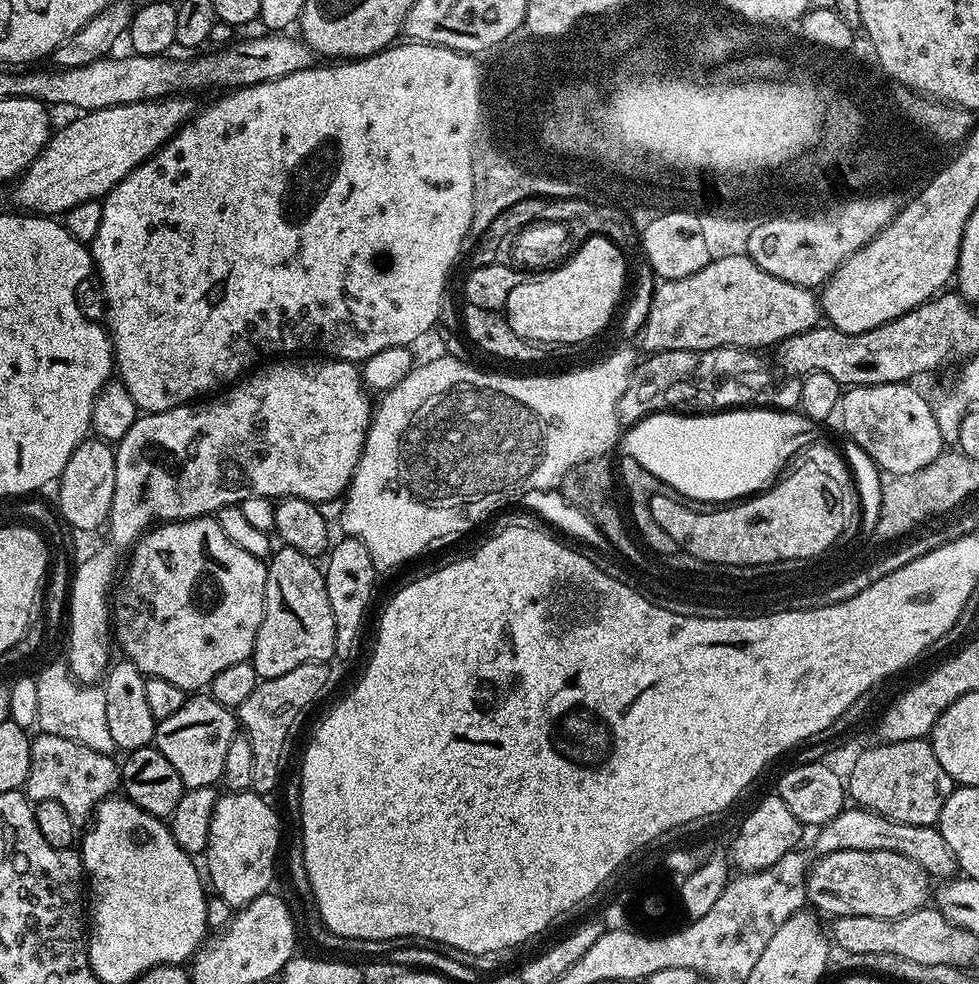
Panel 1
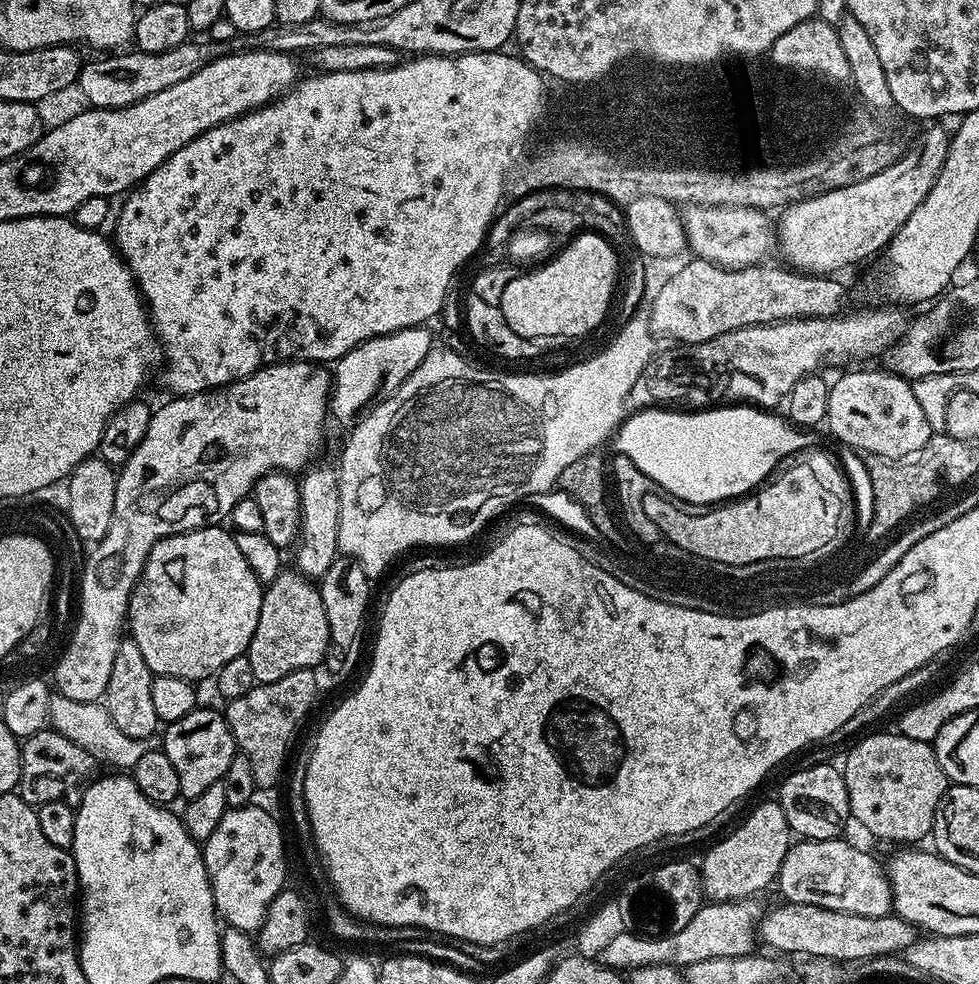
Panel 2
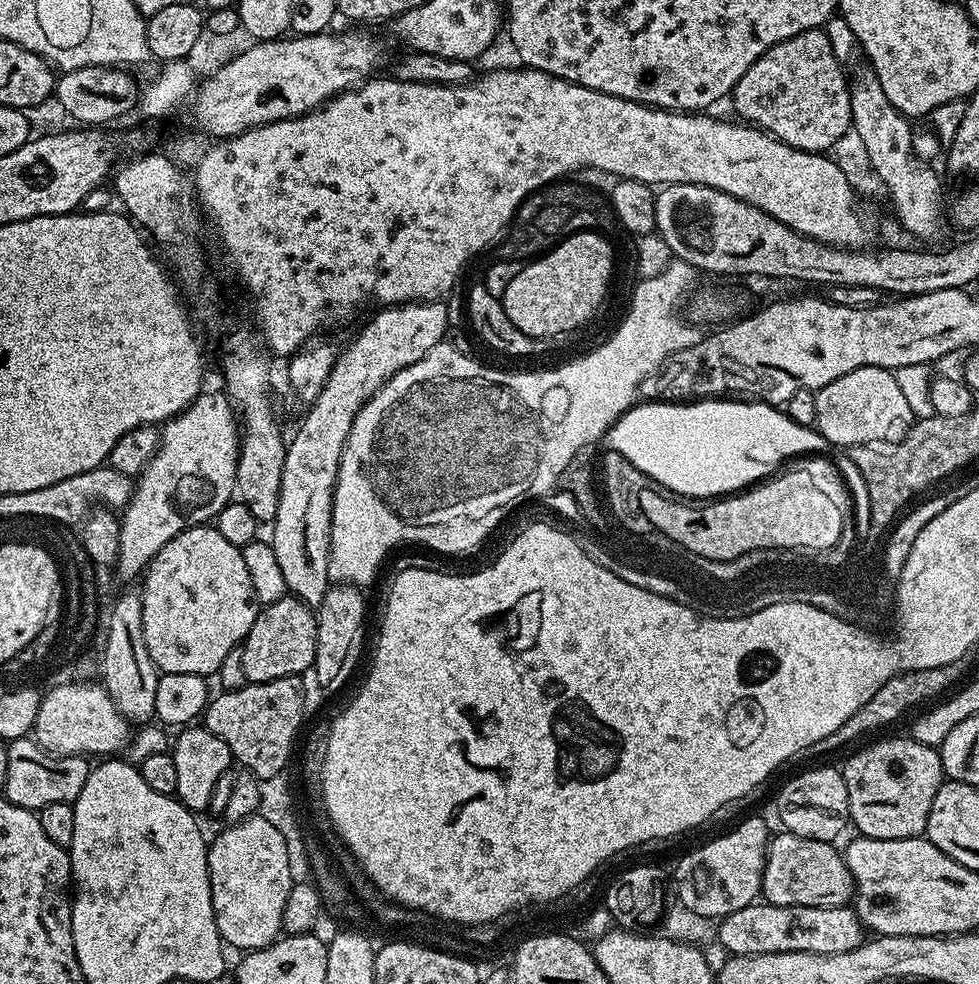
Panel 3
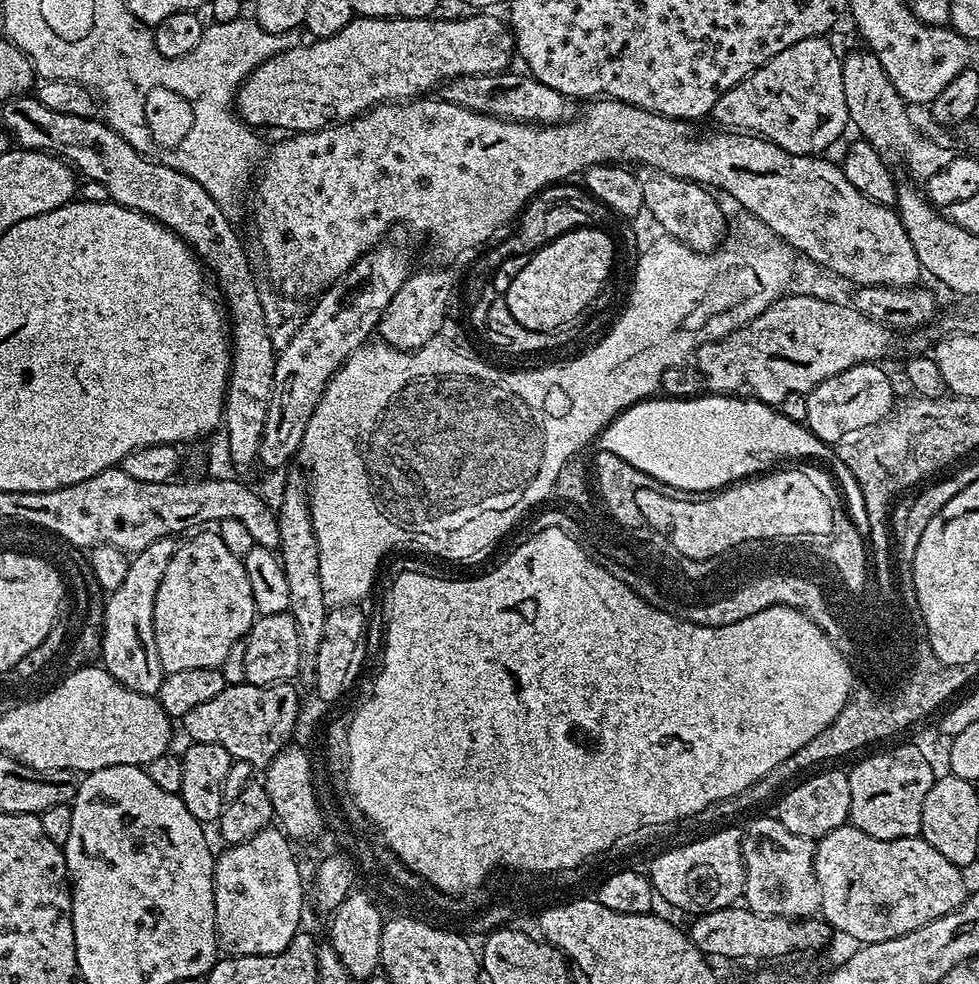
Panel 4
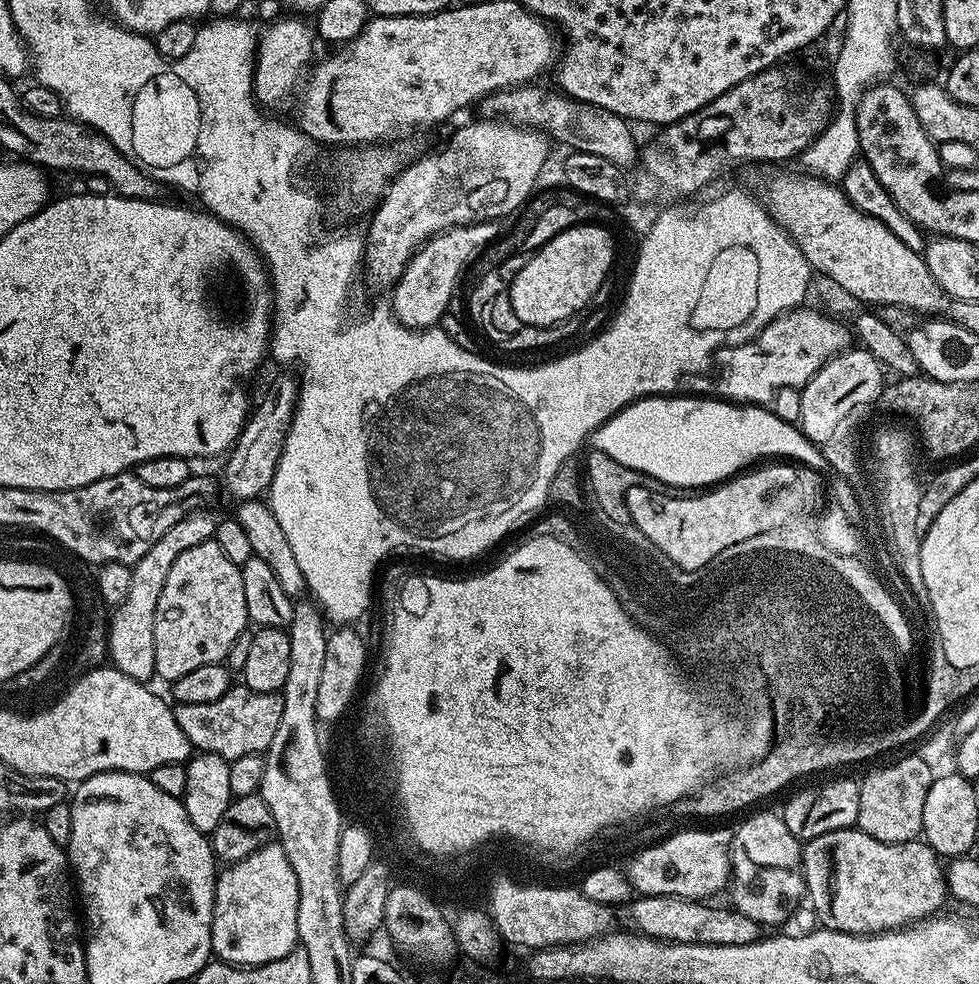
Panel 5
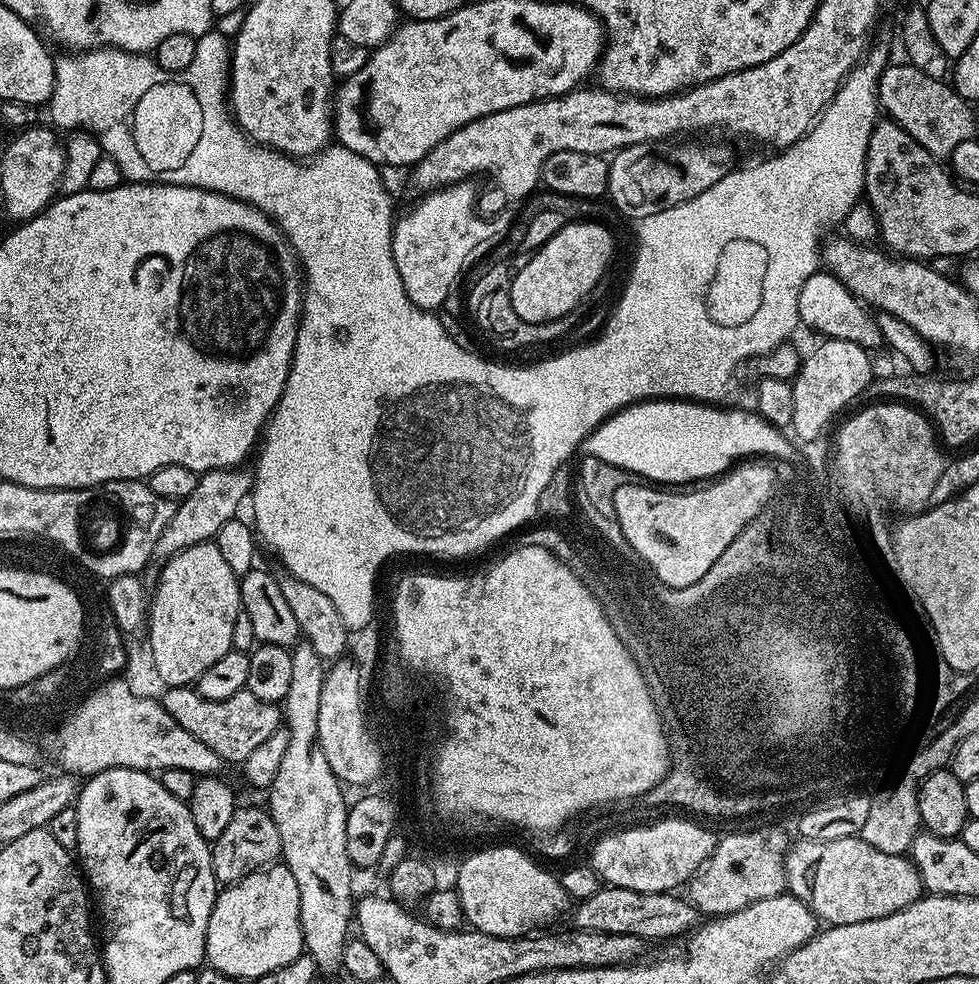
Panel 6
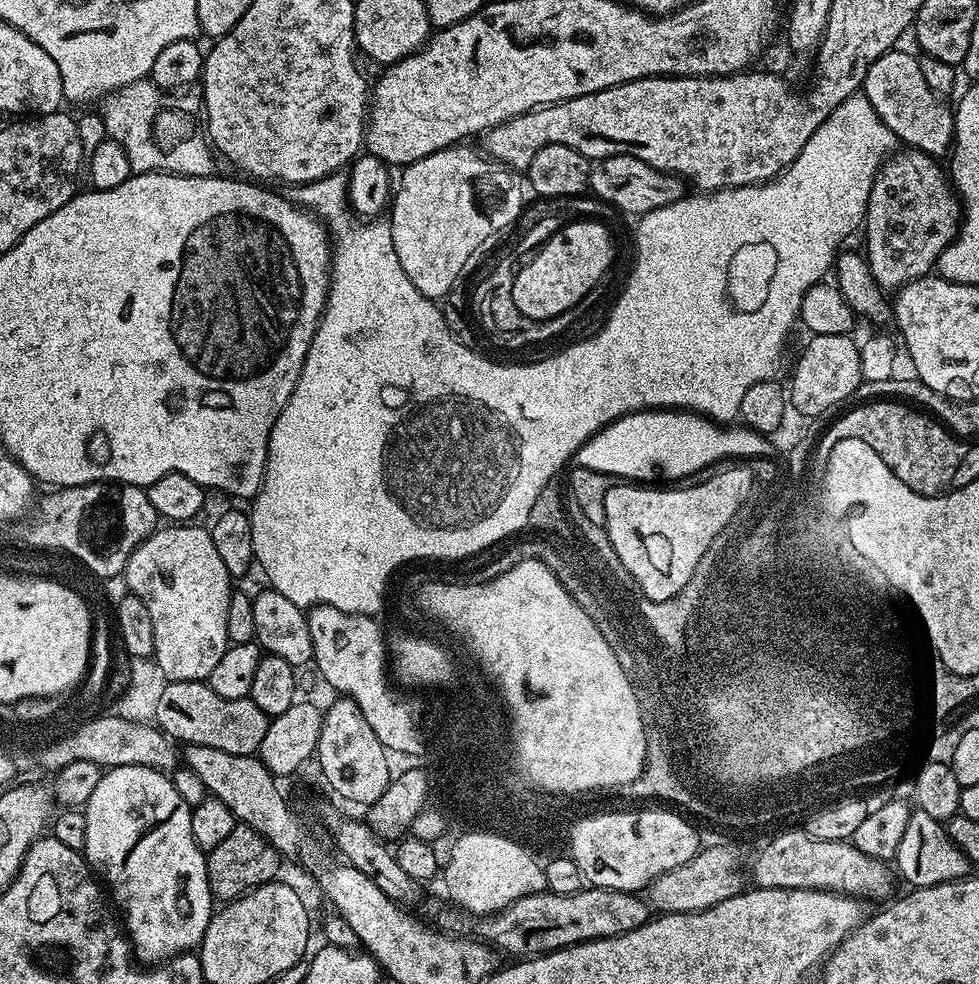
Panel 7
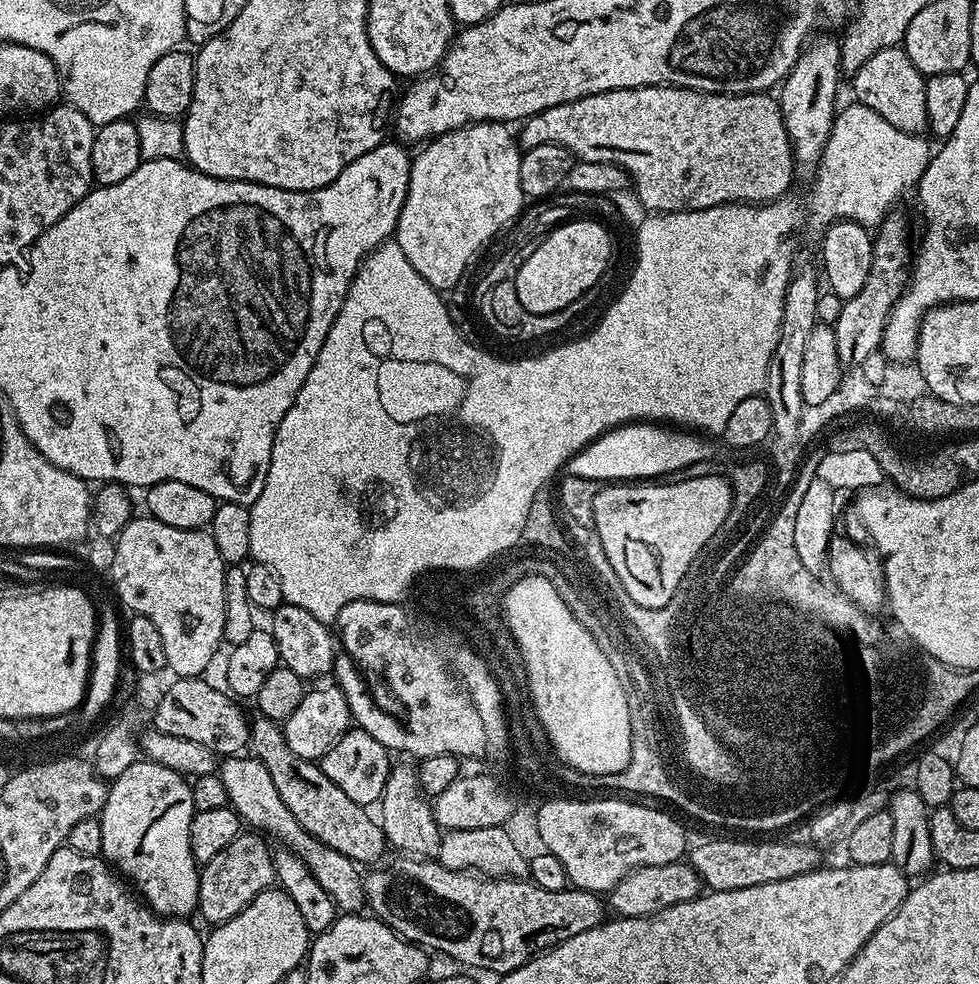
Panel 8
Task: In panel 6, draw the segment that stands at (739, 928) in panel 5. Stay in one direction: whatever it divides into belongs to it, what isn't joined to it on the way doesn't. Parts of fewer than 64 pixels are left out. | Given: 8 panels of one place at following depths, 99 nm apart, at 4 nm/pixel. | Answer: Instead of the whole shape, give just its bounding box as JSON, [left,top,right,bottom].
[576,886,702,940]

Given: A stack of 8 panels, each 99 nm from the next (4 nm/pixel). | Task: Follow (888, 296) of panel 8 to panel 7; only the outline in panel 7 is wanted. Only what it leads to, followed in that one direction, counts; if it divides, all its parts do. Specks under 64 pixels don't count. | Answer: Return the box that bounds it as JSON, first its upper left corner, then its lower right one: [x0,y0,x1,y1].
[862,147,960,290]

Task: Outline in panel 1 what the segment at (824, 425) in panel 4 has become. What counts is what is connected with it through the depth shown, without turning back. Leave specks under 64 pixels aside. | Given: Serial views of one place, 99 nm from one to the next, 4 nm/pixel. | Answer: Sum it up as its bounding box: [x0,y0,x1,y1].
[838,383,945,474]

